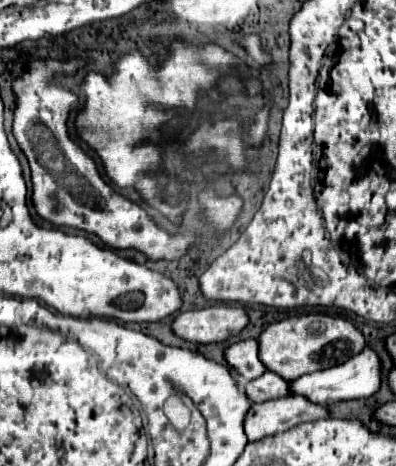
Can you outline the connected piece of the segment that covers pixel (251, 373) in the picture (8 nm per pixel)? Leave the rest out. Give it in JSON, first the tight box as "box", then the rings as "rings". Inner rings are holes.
{"box":[226,340,266,382],"rings":[[[242,340],[228,346],[226,360],[246,382],[256,380],[266,372],[266,366],[258,356],[258,340]]]}

